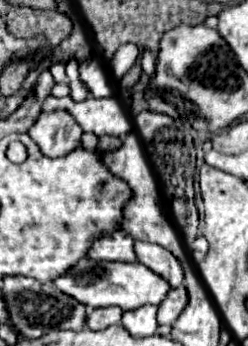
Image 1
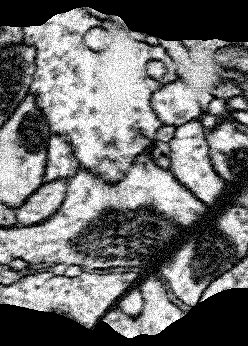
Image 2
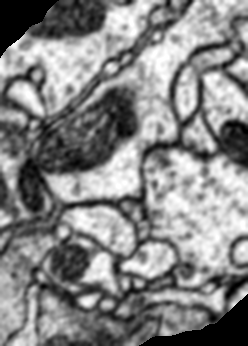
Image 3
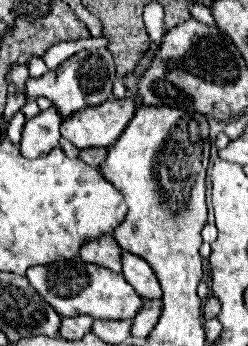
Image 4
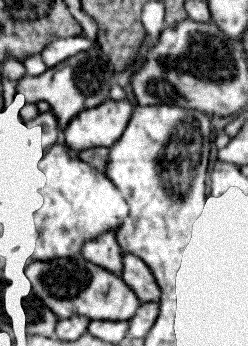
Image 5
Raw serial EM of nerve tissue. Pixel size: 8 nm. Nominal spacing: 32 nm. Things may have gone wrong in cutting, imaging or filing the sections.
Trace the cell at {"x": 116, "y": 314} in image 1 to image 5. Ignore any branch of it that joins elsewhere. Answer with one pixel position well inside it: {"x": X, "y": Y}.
{"x": 67, "y": 330}

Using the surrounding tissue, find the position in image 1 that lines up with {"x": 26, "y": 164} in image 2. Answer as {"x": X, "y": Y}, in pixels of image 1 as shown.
{"x": 120, "y": 280}

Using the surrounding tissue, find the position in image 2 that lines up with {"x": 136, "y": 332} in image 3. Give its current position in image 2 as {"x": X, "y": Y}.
{"x": 239, "y": 61}

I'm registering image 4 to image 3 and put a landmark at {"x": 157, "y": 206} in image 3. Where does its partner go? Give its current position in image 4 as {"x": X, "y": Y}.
{"x": 78, "y": 175}

